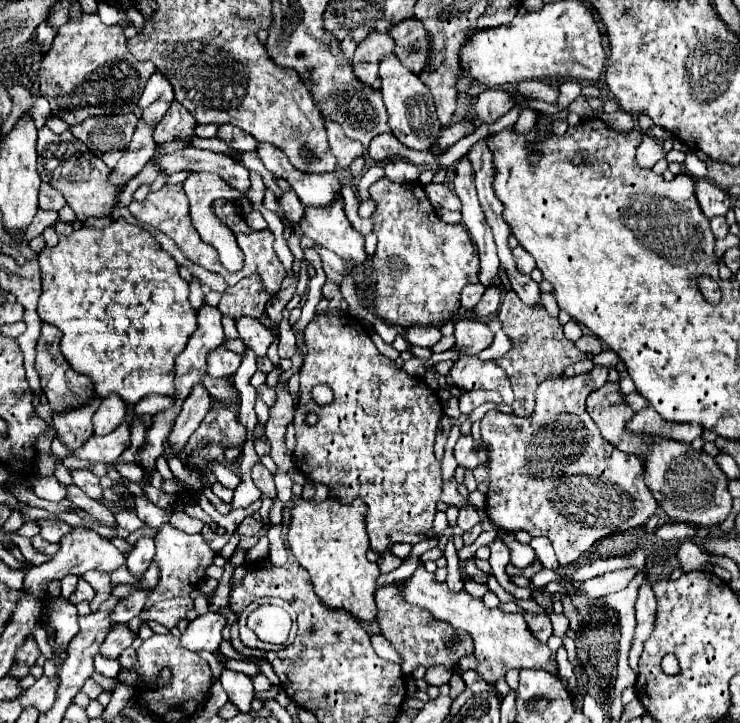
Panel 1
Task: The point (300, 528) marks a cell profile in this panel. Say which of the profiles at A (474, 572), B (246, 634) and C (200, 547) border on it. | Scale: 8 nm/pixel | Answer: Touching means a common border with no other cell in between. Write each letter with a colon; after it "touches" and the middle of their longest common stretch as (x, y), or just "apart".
A: apart
B: apart
C: apart

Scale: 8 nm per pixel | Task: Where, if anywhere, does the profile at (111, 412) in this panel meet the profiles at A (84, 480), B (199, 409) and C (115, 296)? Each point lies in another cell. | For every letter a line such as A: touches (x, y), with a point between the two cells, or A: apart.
A: apart
B: apart
C: touches (117, 395)

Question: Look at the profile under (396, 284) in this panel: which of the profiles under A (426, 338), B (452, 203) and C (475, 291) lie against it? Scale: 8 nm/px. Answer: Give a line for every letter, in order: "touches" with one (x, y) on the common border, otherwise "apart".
A: touches (420, 325)
B: touches (427, 196)
C: touches (461, 292)

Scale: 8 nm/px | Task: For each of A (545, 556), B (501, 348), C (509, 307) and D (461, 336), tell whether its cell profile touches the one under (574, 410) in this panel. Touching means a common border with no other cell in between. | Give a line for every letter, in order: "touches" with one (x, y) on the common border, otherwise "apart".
A: touches (551, 545)
B: apart
C: touches (535, 397)
D: apart

